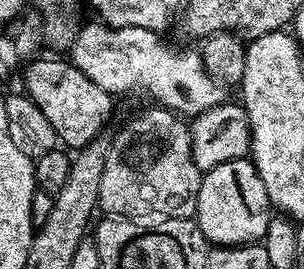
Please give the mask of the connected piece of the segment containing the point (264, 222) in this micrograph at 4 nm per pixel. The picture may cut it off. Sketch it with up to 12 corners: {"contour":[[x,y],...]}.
{"contour":[[250,158],[203,172],[193,218],[208,244],[263,240],[273,218]]}

